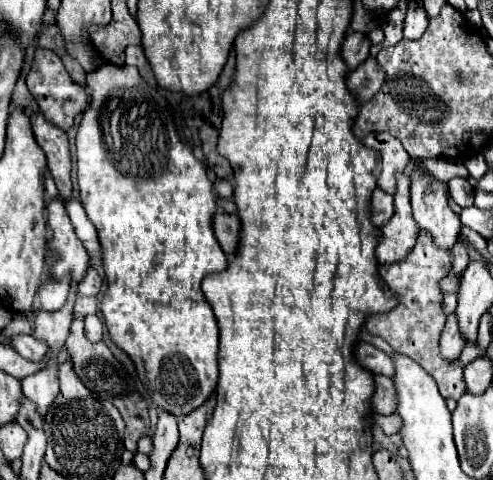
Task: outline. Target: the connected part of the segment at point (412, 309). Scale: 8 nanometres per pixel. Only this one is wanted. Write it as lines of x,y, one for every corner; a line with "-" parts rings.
419,232
415,248
407,254
405,260
397,264
383,264
379,266
381,280
399,296
399,306
395,306
387,314
373,314
367,318
365,328
369,334
383,338
389,342
397,352
403,352
411,360
415,360
439,386
441,396
459,400
465,392
463,382
463,366
459,362
445,362
437,350
437,342
445,324
445,314
441,312
441,292
439,280
451,272
451,256
445,250
437,250
429,240
429,234

